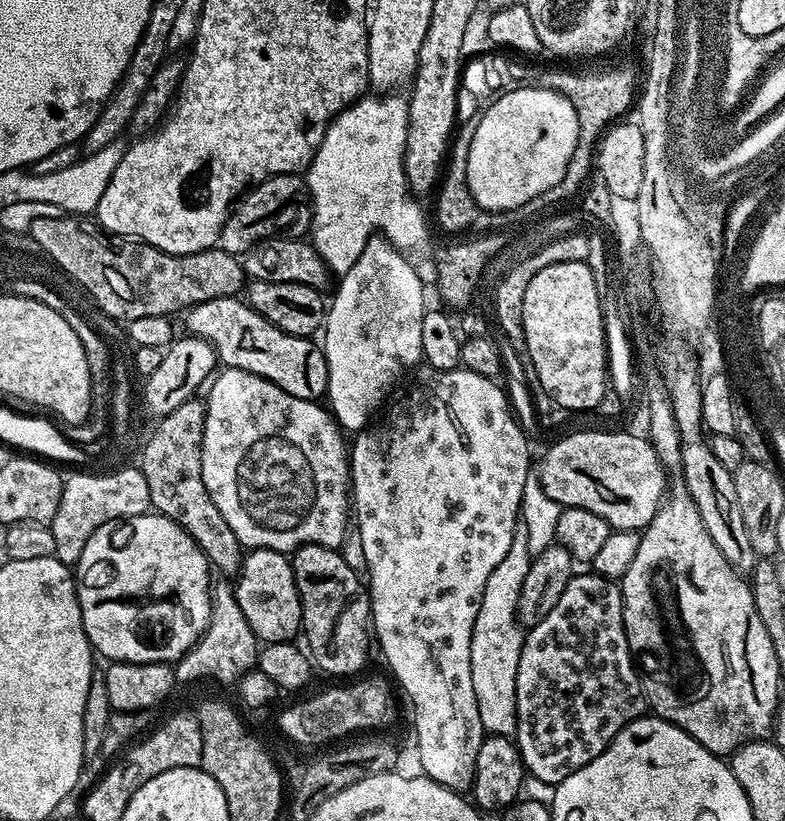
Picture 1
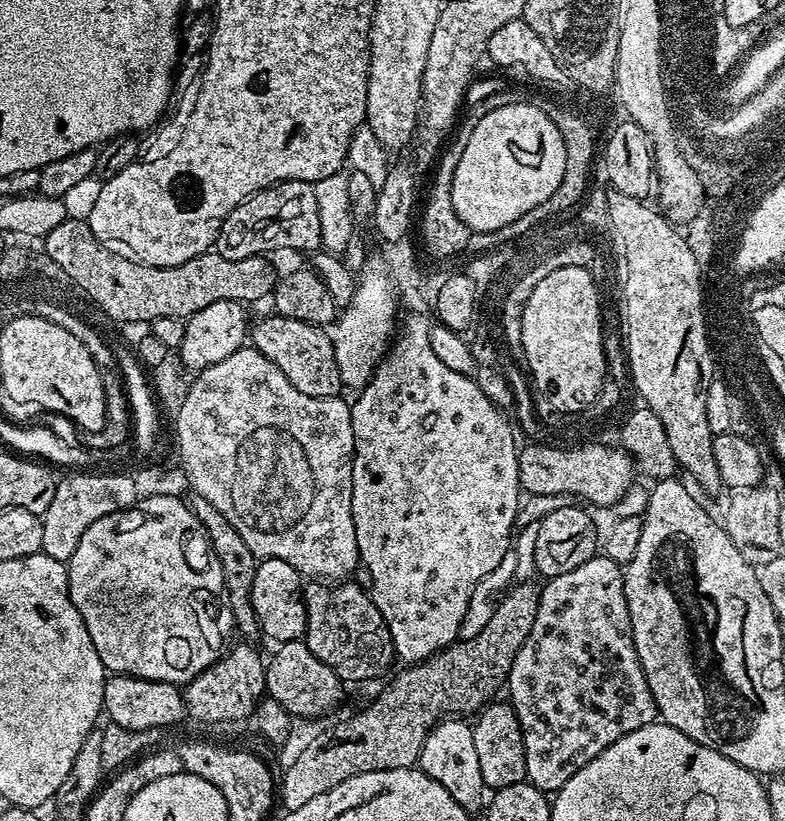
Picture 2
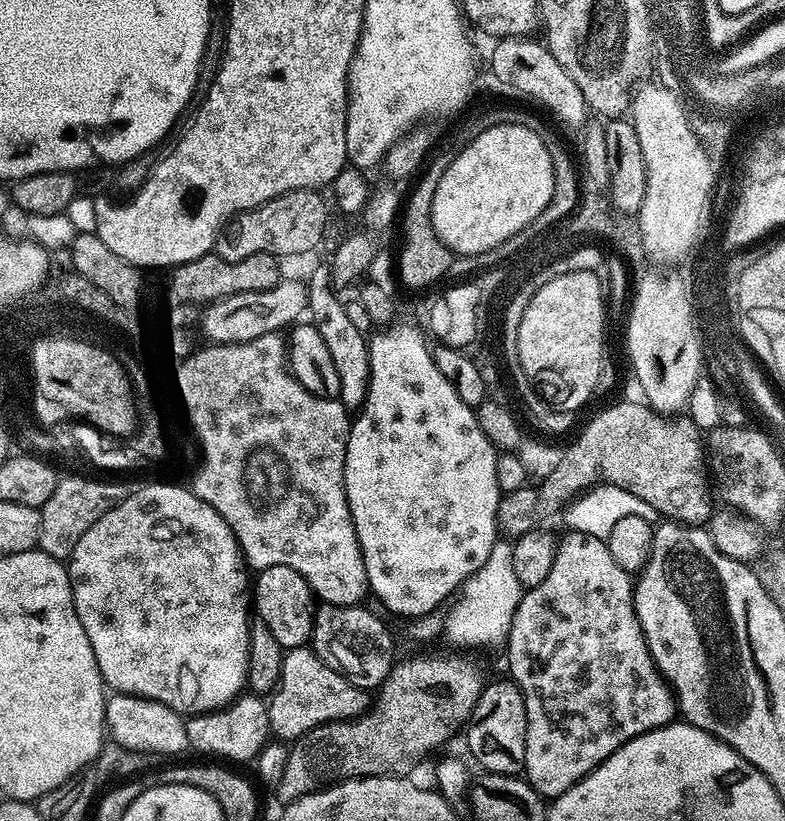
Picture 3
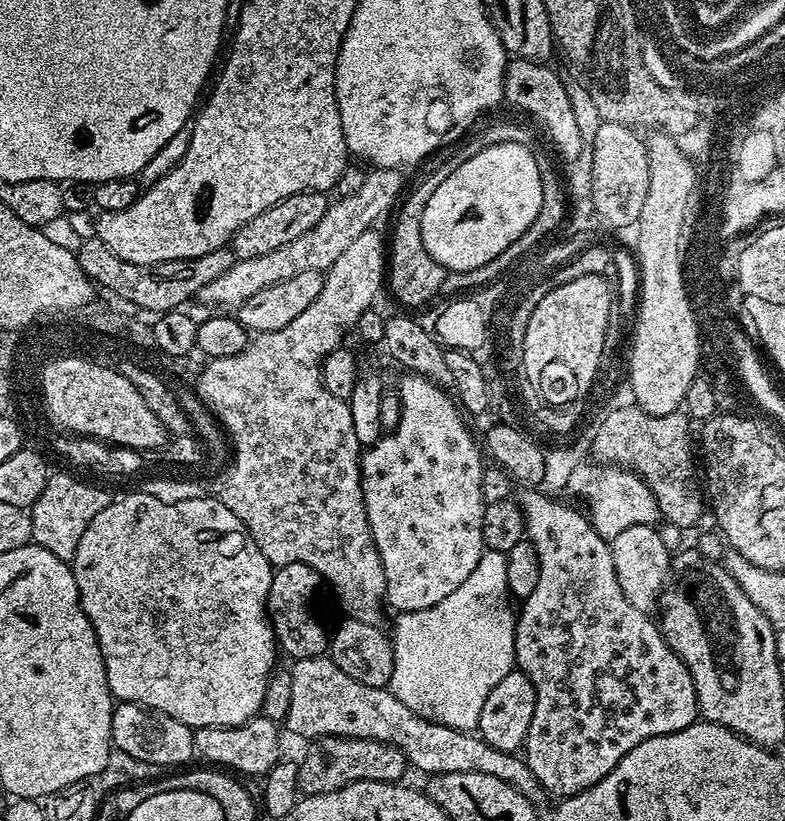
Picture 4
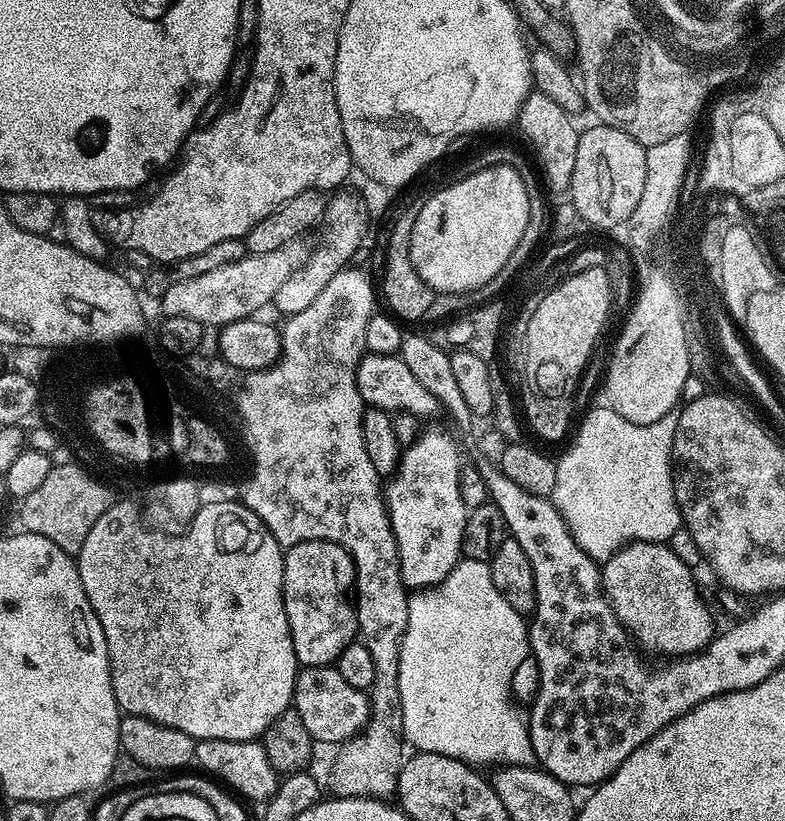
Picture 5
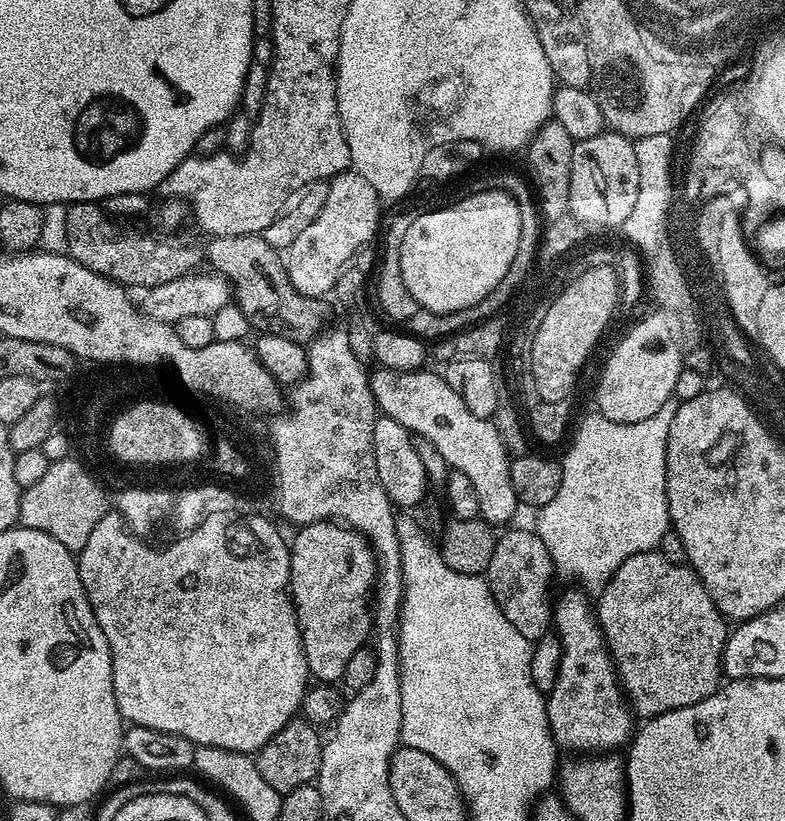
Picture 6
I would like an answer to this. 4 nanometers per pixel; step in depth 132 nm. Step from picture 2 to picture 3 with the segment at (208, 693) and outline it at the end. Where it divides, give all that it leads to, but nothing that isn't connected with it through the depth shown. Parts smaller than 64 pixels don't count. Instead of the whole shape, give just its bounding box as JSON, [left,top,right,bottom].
[184,694,270,761]

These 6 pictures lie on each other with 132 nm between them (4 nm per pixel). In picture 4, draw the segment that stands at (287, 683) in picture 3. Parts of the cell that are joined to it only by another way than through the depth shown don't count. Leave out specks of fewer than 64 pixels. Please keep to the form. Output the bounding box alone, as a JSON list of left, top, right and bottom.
[283,655,543,802]

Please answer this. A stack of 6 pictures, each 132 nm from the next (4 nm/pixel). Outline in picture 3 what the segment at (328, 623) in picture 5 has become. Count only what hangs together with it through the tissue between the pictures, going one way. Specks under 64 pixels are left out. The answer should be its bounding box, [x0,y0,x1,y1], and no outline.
[250,566,314,650]

